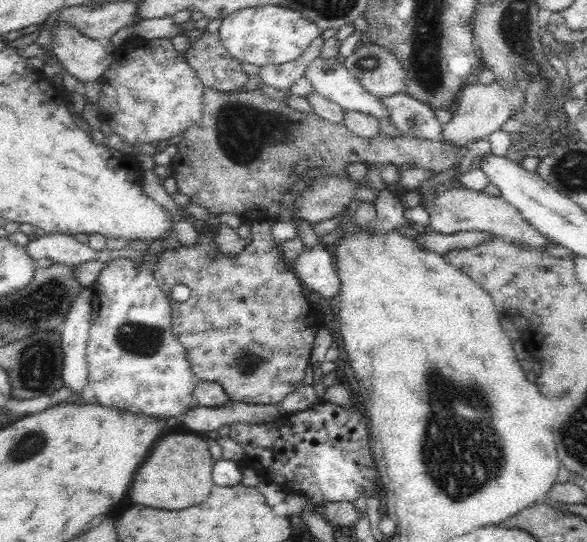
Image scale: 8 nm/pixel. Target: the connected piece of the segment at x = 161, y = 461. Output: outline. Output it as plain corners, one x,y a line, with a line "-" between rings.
177,432
160,439
150,457
136,471
130,487
130,499
142,507
158,507
168,511
180,511
204,503
214,485
212,465
215,465
215,459
210,455
209,443
193,433

